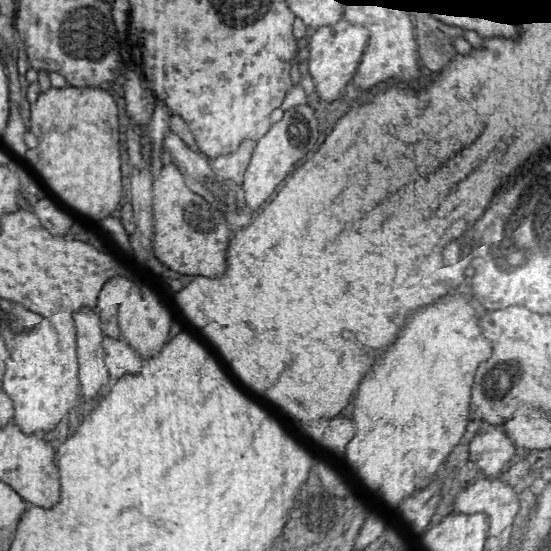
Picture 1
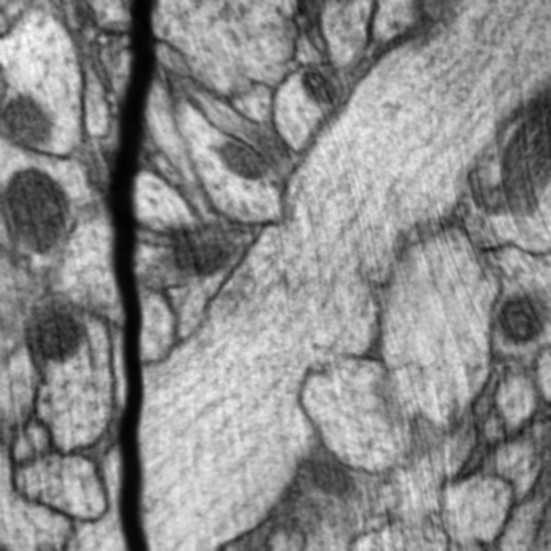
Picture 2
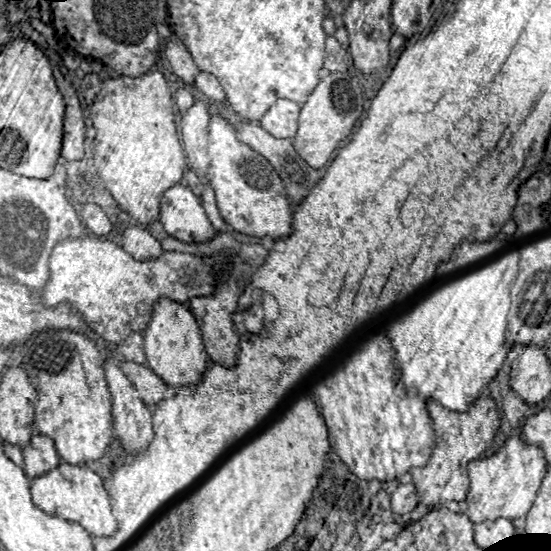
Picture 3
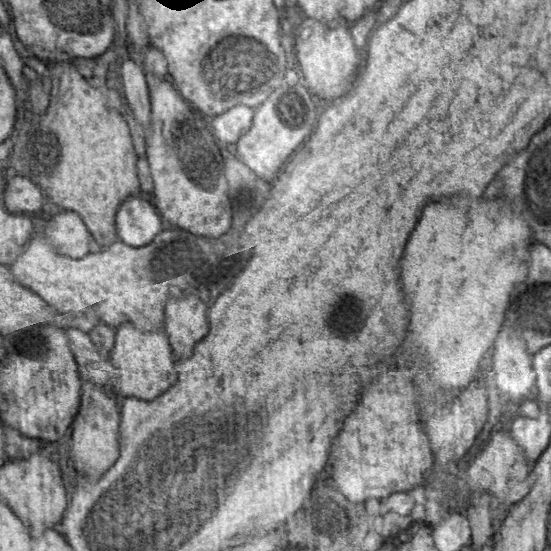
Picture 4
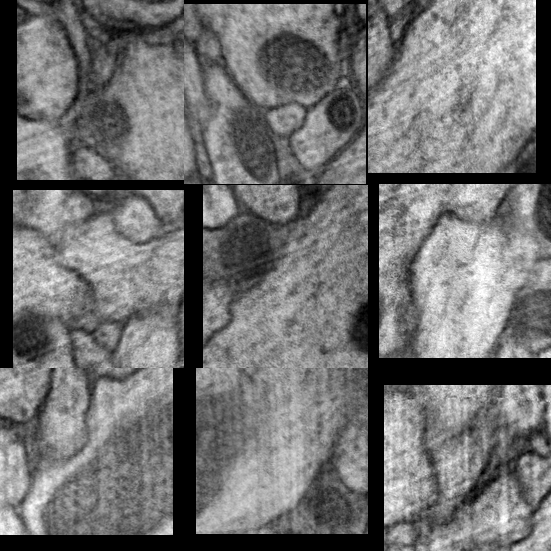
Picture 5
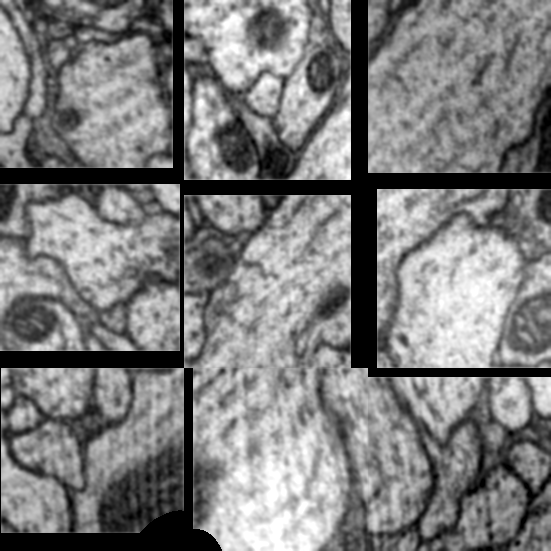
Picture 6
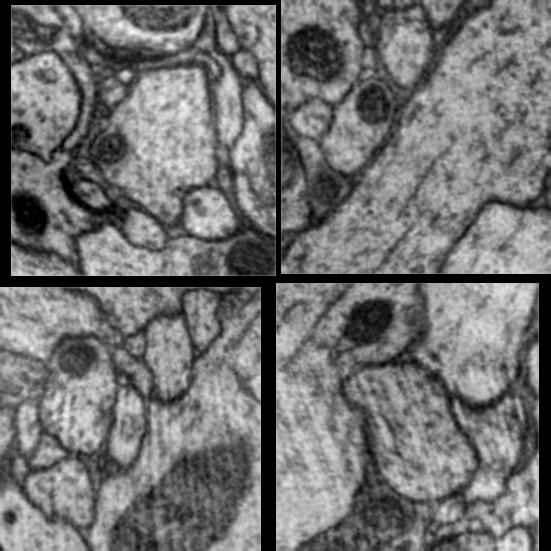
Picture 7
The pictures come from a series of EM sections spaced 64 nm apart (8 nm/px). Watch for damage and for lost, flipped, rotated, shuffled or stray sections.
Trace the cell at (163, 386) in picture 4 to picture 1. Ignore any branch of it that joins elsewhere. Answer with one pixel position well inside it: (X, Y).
(145, 313)

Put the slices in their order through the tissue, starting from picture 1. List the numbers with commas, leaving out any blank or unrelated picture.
1, 2, 3, 6, 7, 5, 4

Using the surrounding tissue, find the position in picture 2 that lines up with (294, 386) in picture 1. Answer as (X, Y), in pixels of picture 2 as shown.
(320, 334)

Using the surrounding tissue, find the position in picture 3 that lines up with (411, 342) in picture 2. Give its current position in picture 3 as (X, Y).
(417, 320)

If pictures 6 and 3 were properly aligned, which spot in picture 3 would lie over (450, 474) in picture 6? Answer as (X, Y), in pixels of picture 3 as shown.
(460, 436)

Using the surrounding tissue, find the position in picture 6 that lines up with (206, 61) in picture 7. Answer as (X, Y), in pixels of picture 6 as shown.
(149, 36)

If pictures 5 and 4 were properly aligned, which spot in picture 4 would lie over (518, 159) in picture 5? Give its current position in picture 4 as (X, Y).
(530, 145)

